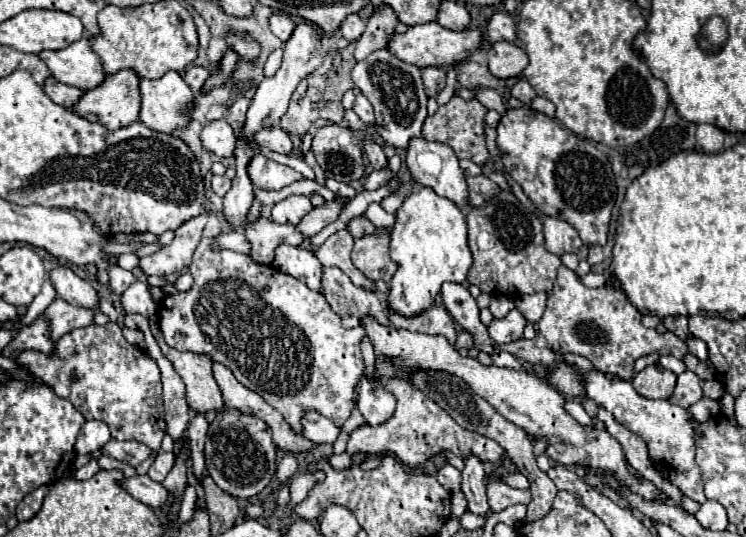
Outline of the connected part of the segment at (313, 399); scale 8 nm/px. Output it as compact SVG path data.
M202 238L194 260L190 264L190 274L194 284L188 292L178 292L166 296L158 306L158 324L164 334L164 342L180 352L198 352L210 356L214 362L224 364L240 384L260 394L272 408L276 408L286 422L296 430L300 428L300 418L306 408L320 412L336 426L342 426L350 416L354 404L354 388L364 372L364 360L360 352L360 340L364 338L362 326L348 332L326 304L320 292L306 288L300 280L278 272L272 266L256 264L248 254L238 254L232 250L216 250L214 238Z

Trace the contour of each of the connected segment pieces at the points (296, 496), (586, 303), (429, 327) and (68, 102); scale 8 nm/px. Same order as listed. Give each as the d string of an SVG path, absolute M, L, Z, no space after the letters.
M300 474L300 476L292 476L290 482L288 482L288 488L290 488L290 506L296 506L300 504L308 490L310 490L310 484L314 484L314 476L306 476L306 474Z
M566 266L558 268L556 284L538 322L538 332L546 338L554 352L584 356L594 364L596 370L620 376L622 380L632 380L634 362L640 356L660 352L682 358L688 352L686 342L676 338L672 332L658 334L656 330L646 328L642 324L642 314L626 300L620 288L588 288L582 284L580 276Z
M442 306L428 308L426 312L422 312L422 316L414 316L410 320L406 320L404 316L394 316L394 312L390 312L388 318L396 328L406 328L422 334L442 334L448 338L450 344L456 344L454 320Z
M56 78L46 80L46 84L44 84L42 88L46 90L46 94L48 94L56 104L66 106L66 108L72 108L72 106L78 102L78 98L84 94L84 90L74 88L74 86L68 86L68 84L62 84L62 82L58 82Z

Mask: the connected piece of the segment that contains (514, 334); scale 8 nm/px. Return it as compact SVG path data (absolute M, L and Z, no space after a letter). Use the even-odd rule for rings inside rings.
M514 308L508 316L504 318L494 318L488 326L488 334L496 344L506 344L522 338L526 326L526 318Z

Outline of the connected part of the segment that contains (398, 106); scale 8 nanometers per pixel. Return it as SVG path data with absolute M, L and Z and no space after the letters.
M382 48L368 54L366 60L354 64L352 80L374 106L376 128L388 144L396 148L406 148L410 138L420 136L422 124L426 120L426 94L418 66L404 62L396 58L388 48Z

